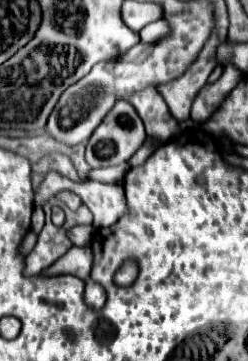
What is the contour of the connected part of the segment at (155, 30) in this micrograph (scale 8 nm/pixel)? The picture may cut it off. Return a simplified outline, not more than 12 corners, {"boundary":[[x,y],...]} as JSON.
{"boundary":[[163,19],[139,31],[141,43],[153,43],[169,33]]}

